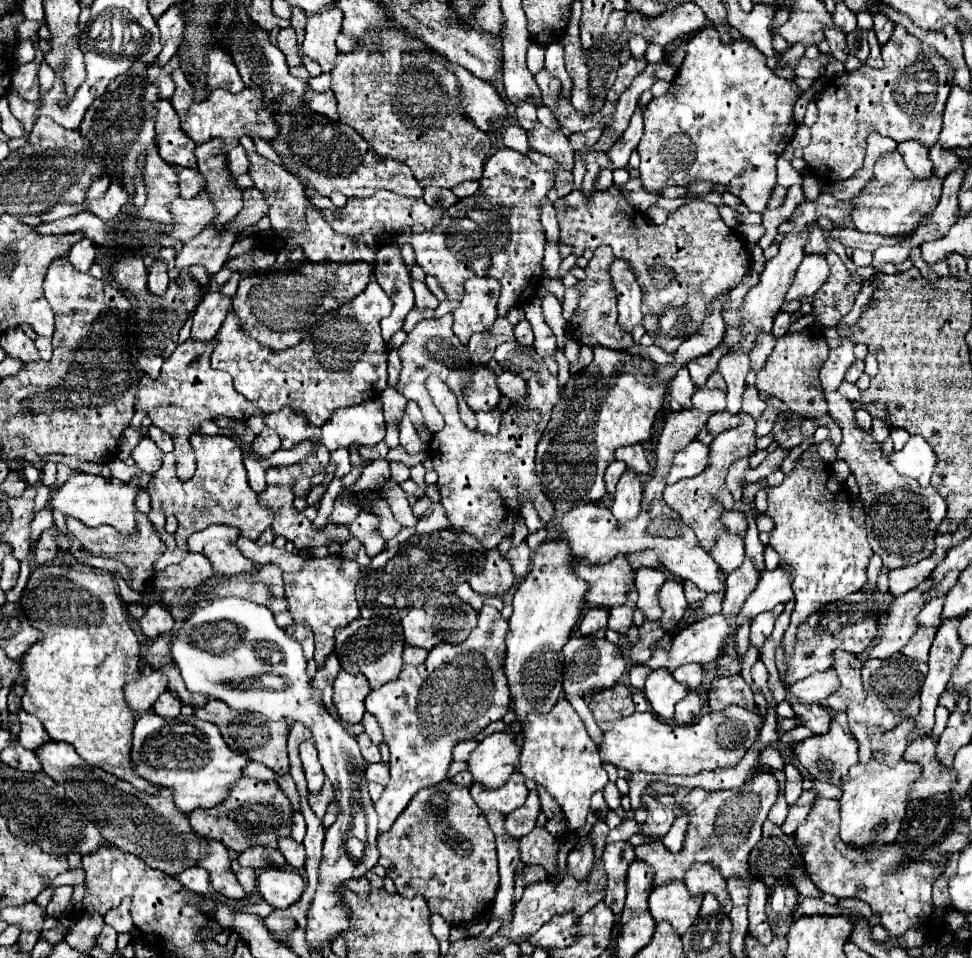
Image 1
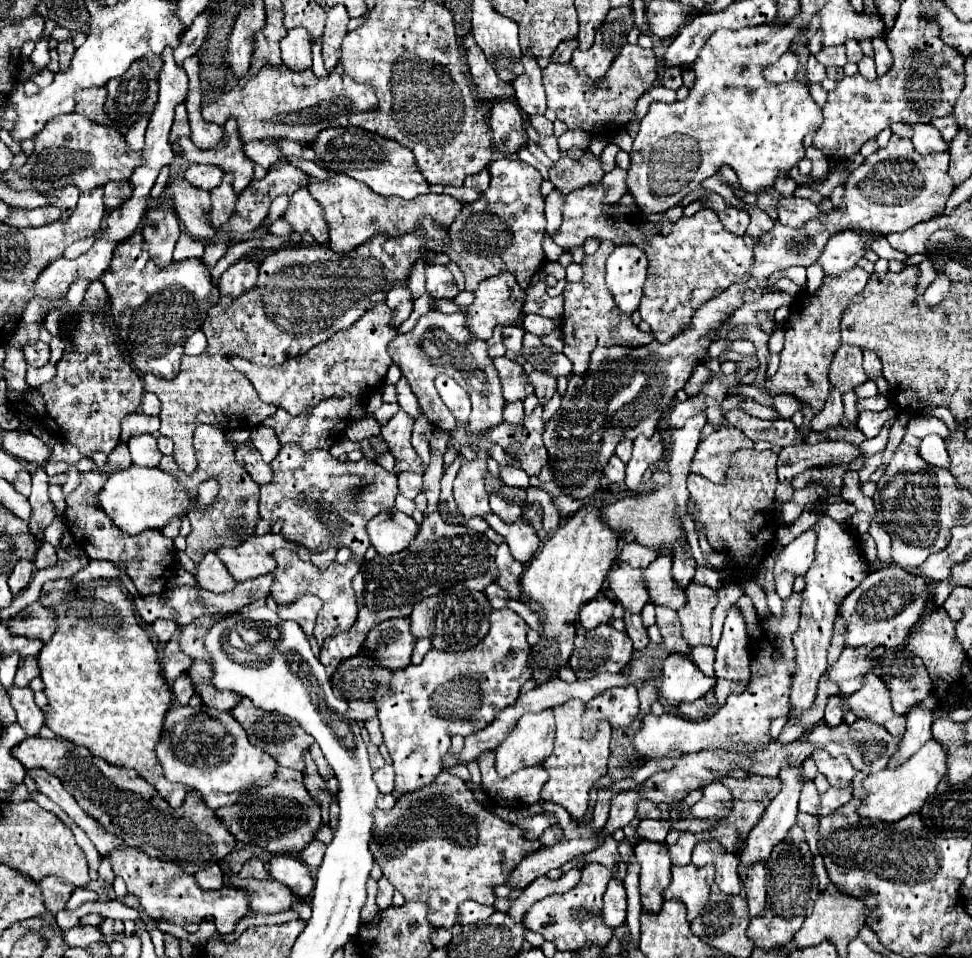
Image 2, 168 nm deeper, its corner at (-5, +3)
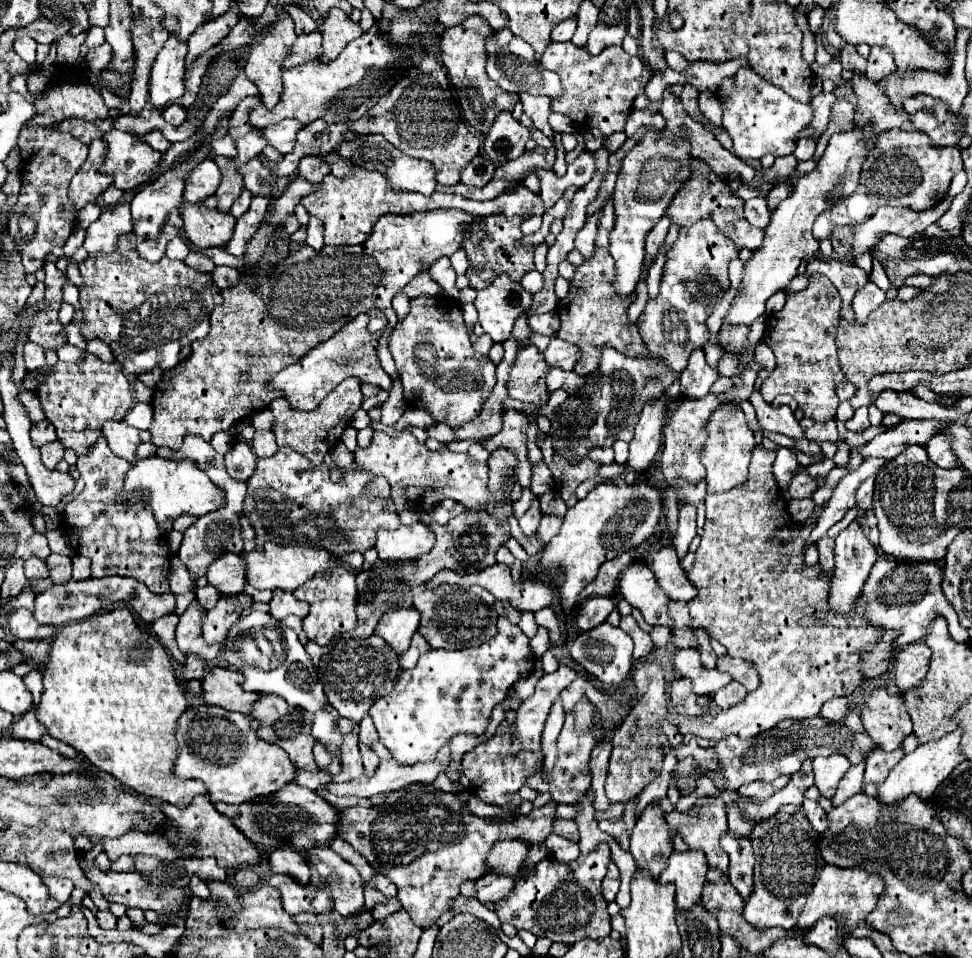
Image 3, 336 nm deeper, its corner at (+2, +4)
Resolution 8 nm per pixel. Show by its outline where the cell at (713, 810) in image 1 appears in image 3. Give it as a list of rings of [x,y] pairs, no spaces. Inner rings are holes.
[[[782,775],[778,779],[774,779],[772,783],[762,783],[762,781],[754,781],[754,783],[746,783],[738,789],[740,795],[750,795],[752,799],[766,799],[772,793],[776,793],[778,789],[782,789],[786,783],[790,781],[788,775]]]

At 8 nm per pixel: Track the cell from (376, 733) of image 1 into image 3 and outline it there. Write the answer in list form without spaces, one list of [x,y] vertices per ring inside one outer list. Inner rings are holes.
[[[364,715],[364,719],[360,721],[360,743],[364,745],[370,745],[378,741],[378,733],[376,733],[376,727],[372,723],[372,717],[370,715]]]

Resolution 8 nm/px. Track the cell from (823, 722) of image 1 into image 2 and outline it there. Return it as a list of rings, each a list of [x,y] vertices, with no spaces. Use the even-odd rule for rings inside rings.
[[[831,696],[829,702],[827,702],[827,708],[825,708],[823,722],[825,724],[831,724],[831,726],[837,726],[837,724],[843,722],[843,716],[845,716],[843,696]]]

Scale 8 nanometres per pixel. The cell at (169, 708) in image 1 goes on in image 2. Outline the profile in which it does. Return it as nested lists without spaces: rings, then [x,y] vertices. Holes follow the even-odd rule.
[[[183,672],[175,682],[173,682],[173,696],[175,696],[175,702],[185,706],[189,702],[189,698],[195,694],[195,688],[193,688],[193,682],[189,678],[187,672]]]

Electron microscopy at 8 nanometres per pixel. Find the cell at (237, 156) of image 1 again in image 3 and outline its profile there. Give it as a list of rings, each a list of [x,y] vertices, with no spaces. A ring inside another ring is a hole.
[[[284,119],[282,123],[276,123],[276,125],[270,125],[266,129],[262,129],[262,135],[264,139],[268,141],[270,147],[278,149],[282,155],[290,153],[292,147],[294,147],[294,141],[296,141],[296,133],[302,129],[304,125],[298,123],[296,119]]]

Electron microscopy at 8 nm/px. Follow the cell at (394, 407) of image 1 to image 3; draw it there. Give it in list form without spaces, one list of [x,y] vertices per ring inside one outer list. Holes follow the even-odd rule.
[[[404,429],[398,435],[376,431],[372,443],[366,449],[354,451],[354,463],[374,475],[384,475],[392,487],[392,501],[396,513],[400,511],[432,511],[442,499],[452,497],[472,511],[486,511],[496,519],[510,519],[514,515],[512,499],[496,501],[496,495],[488,489],[488,465],[474,463],[468,453],[452,453],[446,447],[440,453],[420,445],[416,437]]]

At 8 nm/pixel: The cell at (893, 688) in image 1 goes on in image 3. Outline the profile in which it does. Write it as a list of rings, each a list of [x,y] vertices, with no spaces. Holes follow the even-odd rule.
[[[922,641],[910,643],[908,647],[896,653],[892,667],[894,667],[894,681],[900,695],[904,695],[912,687],[912,683],[924,679],[928,671],[928,663],[930,663],[930,649]]]

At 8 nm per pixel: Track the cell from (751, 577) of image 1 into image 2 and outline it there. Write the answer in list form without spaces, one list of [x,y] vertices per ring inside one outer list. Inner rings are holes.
[[[731,606],[725,618],[721,642],[717,646],[715,676],[727,680],[749,680],[749,638],[737,606]]]

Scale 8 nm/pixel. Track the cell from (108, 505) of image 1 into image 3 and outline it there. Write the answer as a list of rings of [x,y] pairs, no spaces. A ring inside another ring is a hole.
[[[148,457],[130,467],[122,487],[122,499],[130,503],[132,497],[138,497],[144,507],[150,507],[154,519],[162,521],[176,521],[182,515],[206,515],[222,507],[222,491],[210,483],[208,475],[194,465],[192,461],[168,461],[160,457]]]

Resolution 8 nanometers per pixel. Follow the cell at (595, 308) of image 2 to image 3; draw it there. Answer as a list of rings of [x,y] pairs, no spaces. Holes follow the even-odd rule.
[[[596,247],[592,259],[584,259],[582,265],[576,267],[574,277],[570,281],[570,293],[566,301],[558,301],[556,313],[560,317],[560,331],[556,337],[572,343],[580,351],[580,361],[574,367],[574,373],[578,375],[588,375],[598,369],[600,363],[600,347],[614,347],[616,351],[630,355],[630,357],[640,357],[646,355],[646,343],[642,341],[638,327],[630,325],[626,319],[628,311],[628,299],[622,299],[616,295],[614,287],[610,285],[610,279],[614,275],[614,259],[604,247]]]

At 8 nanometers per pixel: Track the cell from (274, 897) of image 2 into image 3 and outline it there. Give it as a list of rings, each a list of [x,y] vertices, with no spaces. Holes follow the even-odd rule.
[[[272,875],[268,879],[270,887],[276,887],[280,891],[282,907],[288,915],[296,915],[302,911],[312,911],[312,899],[316,895],[316,887],[310,885],[298,885],[288,875]]]

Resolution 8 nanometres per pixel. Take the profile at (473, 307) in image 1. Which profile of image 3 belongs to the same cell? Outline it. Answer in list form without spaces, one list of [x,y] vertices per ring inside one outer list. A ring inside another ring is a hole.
[[[506,273],[498,275],[488,287],[480,289],[474,307],[478,311],[478,321],[474,333],[490,335],[496,343],[504,343],[514,327],[520,313],[532,305],[532,295],[514,283]]]

